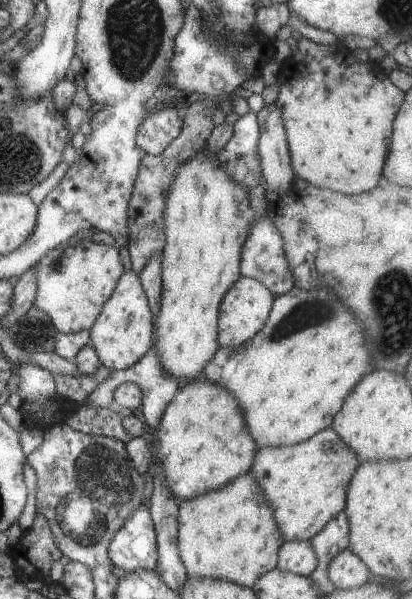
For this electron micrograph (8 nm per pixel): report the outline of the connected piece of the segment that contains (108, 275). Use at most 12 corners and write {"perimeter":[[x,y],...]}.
{"perimeter":[[87,239],[39,258],[33,304],[64,334],[89,331],[124,274]]}

